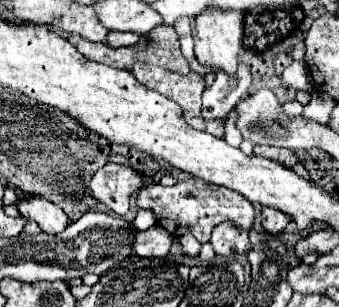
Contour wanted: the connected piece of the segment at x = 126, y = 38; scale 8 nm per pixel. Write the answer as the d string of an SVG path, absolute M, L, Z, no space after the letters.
M110 32L108 34L108 46L112 46L112 48L134 46L138 40L140 40L140 36L134 32Z

